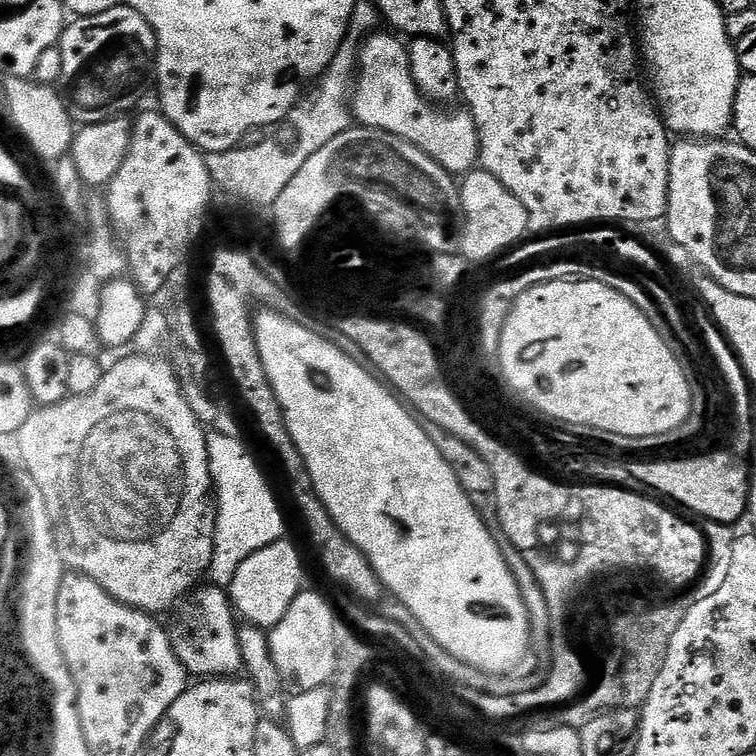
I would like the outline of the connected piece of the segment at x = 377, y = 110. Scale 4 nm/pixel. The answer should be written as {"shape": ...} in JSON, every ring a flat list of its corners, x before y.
{"shape":[[377,31,367,37,359,49,358,75,350,100,355,119,365,128,389,132,418,146,422,154,434,158,434,162,448,172,467,174,473,171,480,158,480,139,472,113,467,110,447,112,444,109,447,107,437,106,424,96,410,70,408,44,399,35,388,32]]}

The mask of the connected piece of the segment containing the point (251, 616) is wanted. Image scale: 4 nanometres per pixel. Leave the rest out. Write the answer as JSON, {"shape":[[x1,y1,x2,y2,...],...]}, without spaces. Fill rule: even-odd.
{"shape":[[285,538,258,550,258,554,250,554,242,566,238,566,238,574,234,574,234,582,230,589,233,609,249,624,270,630,290,610,294,598,305,587,304,564,300,561,300,552]]}

